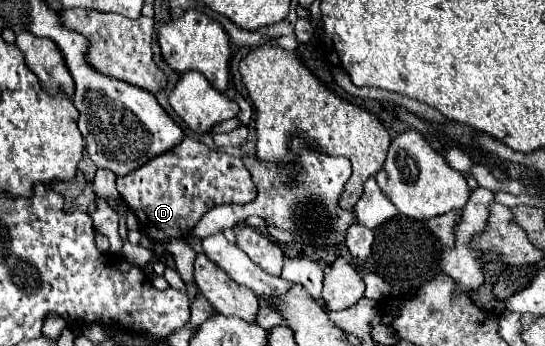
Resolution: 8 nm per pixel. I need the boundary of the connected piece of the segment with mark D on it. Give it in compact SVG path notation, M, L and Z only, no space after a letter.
M184 137L176 149L154 157L140 169L116 179L122 201L138 215L140 229L156 241L184 239L200 217L224 203L250 203L256 199L256 187L242 159L214 151L198 139Z

